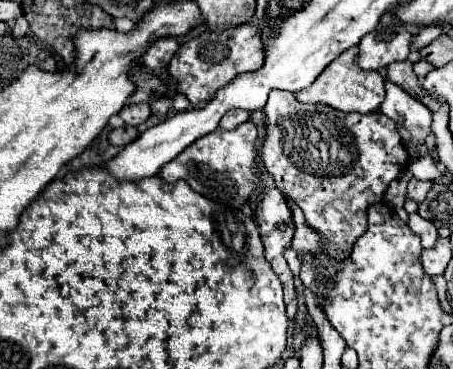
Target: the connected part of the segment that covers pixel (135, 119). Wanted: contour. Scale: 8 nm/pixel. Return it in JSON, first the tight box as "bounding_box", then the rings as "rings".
{"bounding_box":[118,103,150,127],"rings":[[[138,103],[138,105],[126,105],[120,113],[118,113],[128,125],[136,127],[140,123],[144,123],[150,117],[150,105],[148,103]]]}

